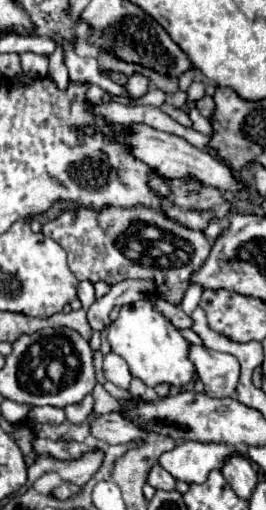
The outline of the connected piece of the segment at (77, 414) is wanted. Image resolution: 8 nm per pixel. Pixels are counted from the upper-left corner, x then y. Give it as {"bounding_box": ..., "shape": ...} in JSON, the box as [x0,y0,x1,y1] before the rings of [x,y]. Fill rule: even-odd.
{"bounding_box":[64,395,94,425],"shape":[[[86,395],[80,403],[68,405],[68,407],[64,409],[64,413],[66,413],[66,419],[68,419],[70,423],[80,425],[80,423],[86,421],[86,417],[92,413],[92,409],[94,409],[94,399],[92,399],[92,395]]]}

